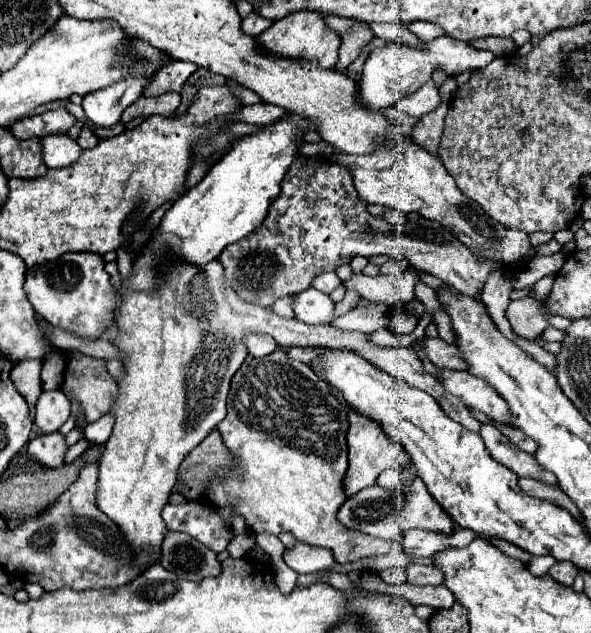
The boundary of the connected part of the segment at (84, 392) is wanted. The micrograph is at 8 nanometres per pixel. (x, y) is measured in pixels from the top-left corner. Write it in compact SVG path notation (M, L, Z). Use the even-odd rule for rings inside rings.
M69 352L69 364L62 384L64 394L81 402L81 416L85 424L101 418L117 398L117 384L107 372L105 360Z

